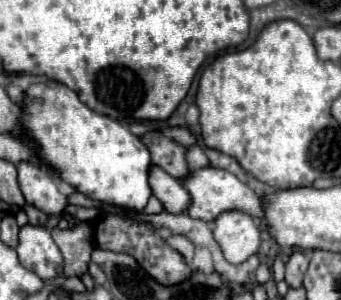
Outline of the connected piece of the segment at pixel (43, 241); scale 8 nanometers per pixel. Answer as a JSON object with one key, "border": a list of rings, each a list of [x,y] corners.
{"border":[[[24,225],[18,233],[16,253],[26,269],[32,269],[42,279],[54,279],[62,275],[62,253],[52,235],[44,227]]]}

